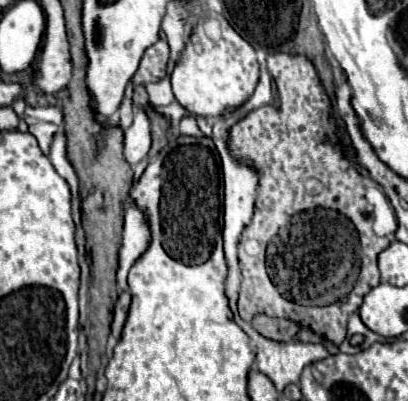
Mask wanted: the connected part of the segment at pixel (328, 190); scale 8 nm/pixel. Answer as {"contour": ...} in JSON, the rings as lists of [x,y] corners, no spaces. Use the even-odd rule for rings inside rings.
{"contour":[[[273,53],[273,55],[267,57],[267,67],[269,67],[269,73],[273,75],[273,79],[275,79],[275,83],[277,83],[277,89],[279,89],[279,109],[275,109],[273,105],[265,105],[265,107],[259,107],[259,109],[255,109],[255,111],[251,111],[245,119],[241,119],[237,125],[231,127],[231,137],[229,137],[231,151],[233,151],[237,157],[243,157],[247,163],[251,163],[253,167],[257,167],[257,169],[261,171],[259,195],[257,195],[257,203],[255,203],[255,215],[253,215],[251,225],[243,231],[243,237],[241,237],[241,243],[239,243],[239,261],[241,261],[241,269],[243,269],[243,283],[241,283],[241,293],[239,293],[239,313],[241,313],[241,317],[243,317],[245,321],[251,321],[251,319],[253,319],[255,315],[259,315],[259,313],[269,315],[269,317],[285,317],[285,319],[291,319],[291,321],[299,323],[301,327],[309,327],[311,331],[323,335],[323,337],[329,339],[331,343],[341,345],[341,343],[345,341],[345,335],[347,335],[347,319],[349,319],[349,315],[351,315],[353,311],[357,311],[357,309],[361,307],[361,303],[363,303],[363,297],[365,297],[375,285],[381,283],[381,279],[379,279],[379,269],[377,269],[377,255],[391,243],[389,237],[377,237],[377,235],[373,233],[373,229],[371,229],[371,225],[373,225],[373,207],[365,201],[365,191],[367,191],[369,187],[381,187],[381,185],[373,183],[373,179],[369,179],[369,177],[363,177],[363,175],[355,169],[355,165],[349,161],[349,157],[345,155],[343,145],[341,145],[341,141],[339,141],[339,129],[337,129],[337,123],[335,123],[335,119],[333,119],[331,99],[327,97],[327,93],[325,93],[325,89],[323,89],[323,85],[321,85],[321,81],[319,81],[319,75],[317,75],[317,71],[315,71],[315,67],[313,67],[313,63],[311,63],[305,55]],[[311,177],[313,177],[313,179],[319,179],[319,181],[323,183],[323,189],[321,189],[319,195],[307,195],[307,191],[305,191],[305,181],[311,179]],[[291,209],[303,209],[303,211],[301,211],[301,213],[295,213],[295,215],[291,217],[289,225],[283,225],[283,227],[279,229],[279,233],[273,237],[273,225],[277,225],[277,215],[291,215]],[[357,231],[359,231],[359,235],[361,235],[361,247],[359,247]],[[271,237],[273,237],[273,245],[267,247],[267,241],[269,241]],[[265,247],[267,247],[267,265],[273,269],[273,271],[269,271],[269,275],[271,275],[271,279],[273,279],[275,285],[271,283],[271,279],[269,279],[269,275],[267,275],[267,269],[265,269]]]}

